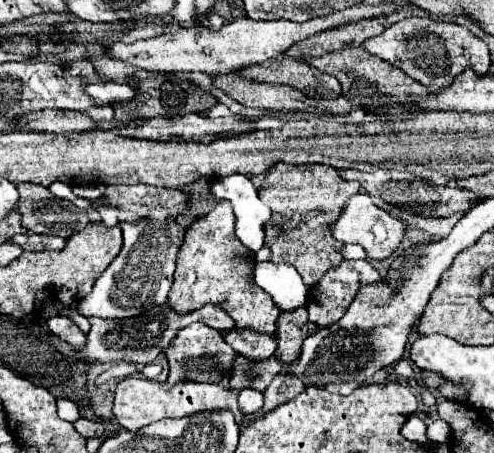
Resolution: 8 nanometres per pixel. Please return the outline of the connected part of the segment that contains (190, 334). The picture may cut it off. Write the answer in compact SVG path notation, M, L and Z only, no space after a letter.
M191 323L189 327L183 327L177 337L171 341L171 345L165 349L167 361L169 361L169 377L167 387L173 387L183 381L195 381L195 383L221 383L221 379L229 377L233 371L233 363L237 353L233 347L229 347L223 341L221 331L211 329L203 323Z

